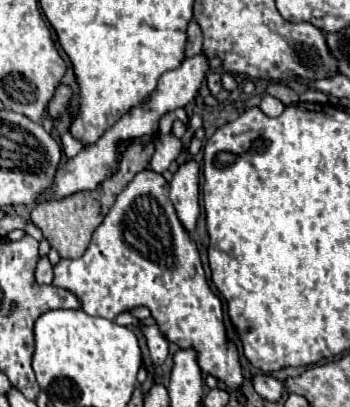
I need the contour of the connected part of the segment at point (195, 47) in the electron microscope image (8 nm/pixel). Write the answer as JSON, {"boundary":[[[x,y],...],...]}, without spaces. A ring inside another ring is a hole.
{"boundary":[[[195,20],[189,22],[189,28],[187,28],[187,56],[195,56],[203,50],[203,34],[201,34],[201,28]]]}

